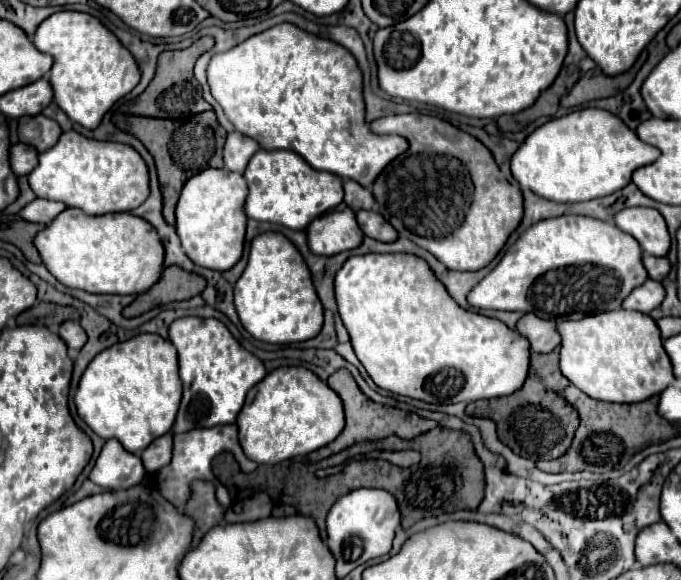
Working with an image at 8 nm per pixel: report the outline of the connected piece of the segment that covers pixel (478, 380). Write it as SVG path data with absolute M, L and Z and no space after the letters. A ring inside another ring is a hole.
M367 254L347 258L335 274L335 302L359 362L365 366L371 380L387 392L429 404L457 404L513 394L527 378L529 342L503 322L457 306L437 282L427 262L413 254Z

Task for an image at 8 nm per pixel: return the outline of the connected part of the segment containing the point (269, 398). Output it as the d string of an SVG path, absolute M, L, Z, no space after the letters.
M277 368L249 392L237 426L243 452L257 464L279 464L295 456L311 454L333 442L345 426L341 398L307 368Z

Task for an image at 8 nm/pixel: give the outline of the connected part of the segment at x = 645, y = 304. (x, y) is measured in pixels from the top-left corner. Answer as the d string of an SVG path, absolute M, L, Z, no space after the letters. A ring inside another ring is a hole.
M647 278L641 286L637 286L637 288L623 300L623 308L649 314L653 308L657 308L657 306L663 302L663 298L665 298L665 290L663 290L661 282L655 282L655 280L651 280L651 278Z

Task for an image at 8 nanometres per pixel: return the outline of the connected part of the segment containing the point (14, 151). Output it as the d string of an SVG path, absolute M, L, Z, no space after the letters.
M15 144L9 150L9 164L17 176L25 176L37 166L37 150L31 146Z

